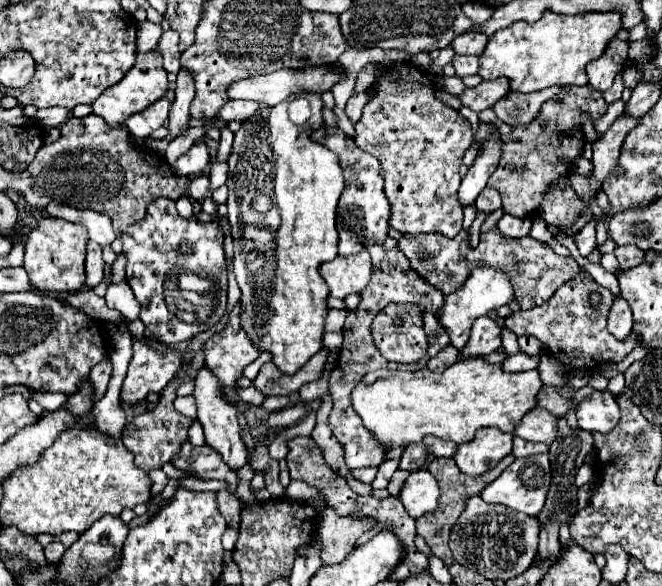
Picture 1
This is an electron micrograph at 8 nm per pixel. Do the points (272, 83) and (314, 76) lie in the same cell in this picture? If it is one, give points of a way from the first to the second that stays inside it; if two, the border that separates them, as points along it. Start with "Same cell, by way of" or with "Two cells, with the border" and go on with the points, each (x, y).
Same cell, by way of (293, 80)

